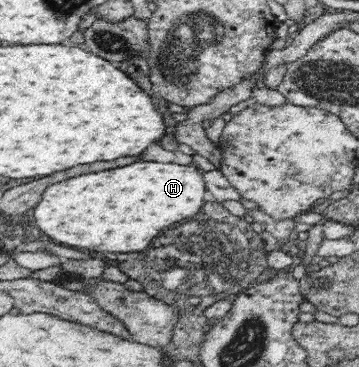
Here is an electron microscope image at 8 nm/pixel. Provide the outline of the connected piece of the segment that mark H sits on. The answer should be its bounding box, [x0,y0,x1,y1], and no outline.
[34,161,205,253]

